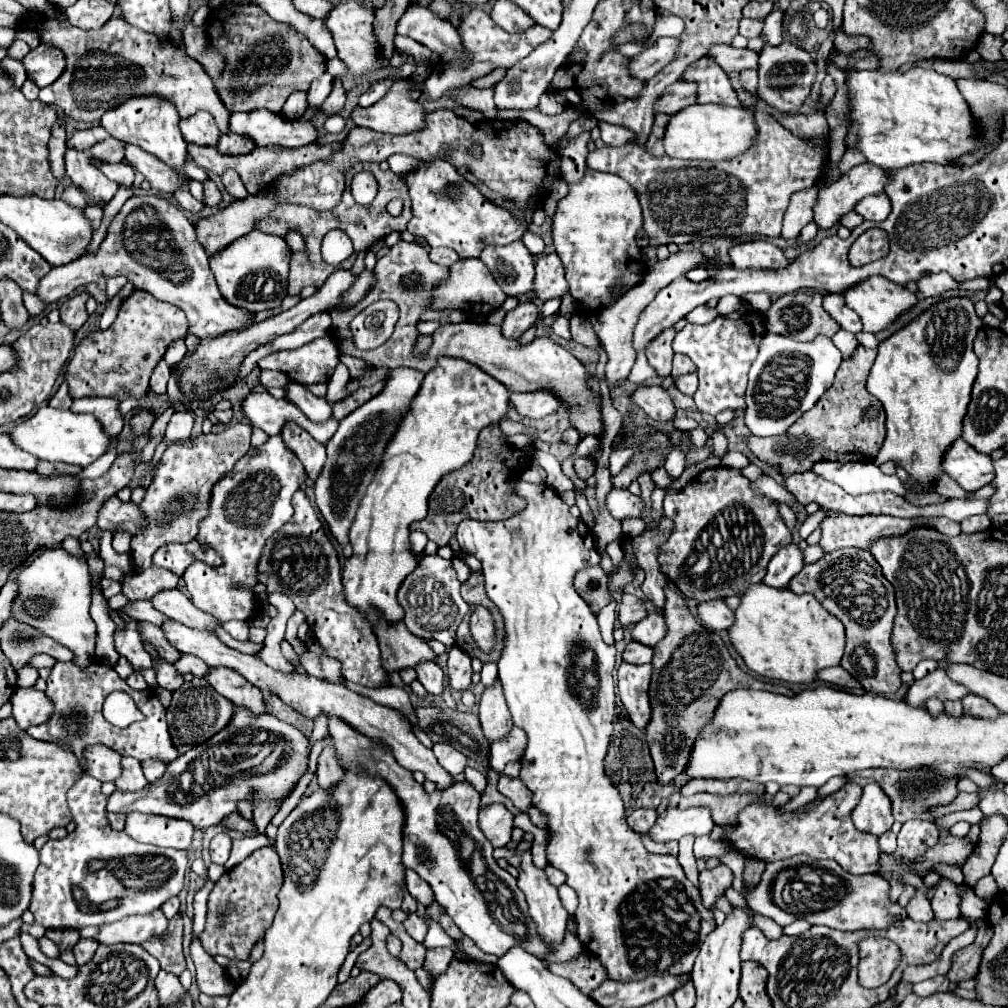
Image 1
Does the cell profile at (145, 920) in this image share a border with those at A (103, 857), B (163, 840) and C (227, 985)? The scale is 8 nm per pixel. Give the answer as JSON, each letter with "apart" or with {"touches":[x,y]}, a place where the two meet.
{"A":{"touches":[129,915]},"B":"apart","C":"apart"}

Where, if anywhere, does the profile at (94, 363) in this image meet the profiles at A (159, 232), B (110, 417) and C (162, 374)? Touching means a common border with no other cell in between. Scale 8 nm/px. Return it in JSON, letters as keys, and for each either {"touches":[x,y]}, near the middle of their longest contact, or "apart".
{"A":{"touches":[167,302]},"B":{"touches":[98,396]},"C":{"touches":[152,372]}}

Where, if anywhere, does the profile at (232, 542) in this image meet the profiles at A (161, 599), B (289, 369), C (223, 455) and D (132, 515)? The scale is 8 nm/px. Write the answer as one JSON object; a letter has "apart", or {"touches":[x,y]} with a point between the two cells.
{"A":{"touches":[203,611]},"B":"apart","C":{"touches":[212,491]},"D":"apart"}

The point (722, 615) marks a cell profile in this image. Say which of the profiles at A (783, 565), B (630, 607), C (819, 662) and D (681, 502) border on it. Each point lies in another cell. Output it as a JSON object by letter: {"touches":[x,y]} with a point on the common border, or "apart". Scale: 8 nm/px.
{"A":"apart","B":"apart","C":{"touches":[734,621]},"D":{"touches":[711,600]}}

